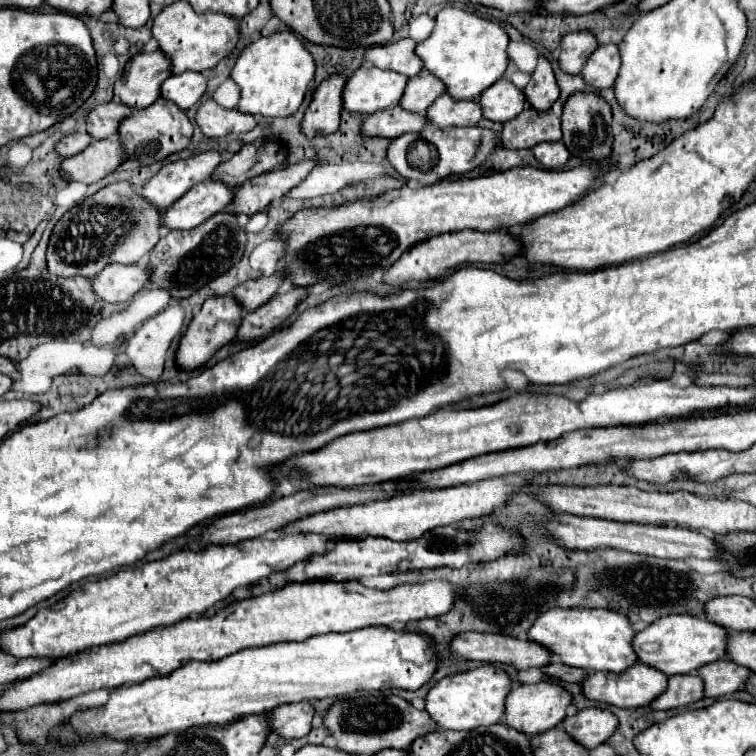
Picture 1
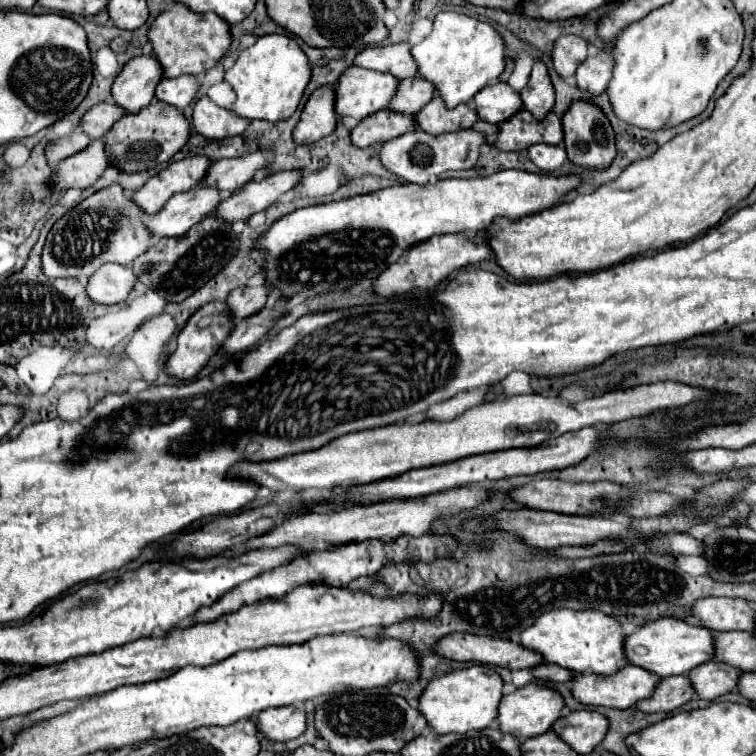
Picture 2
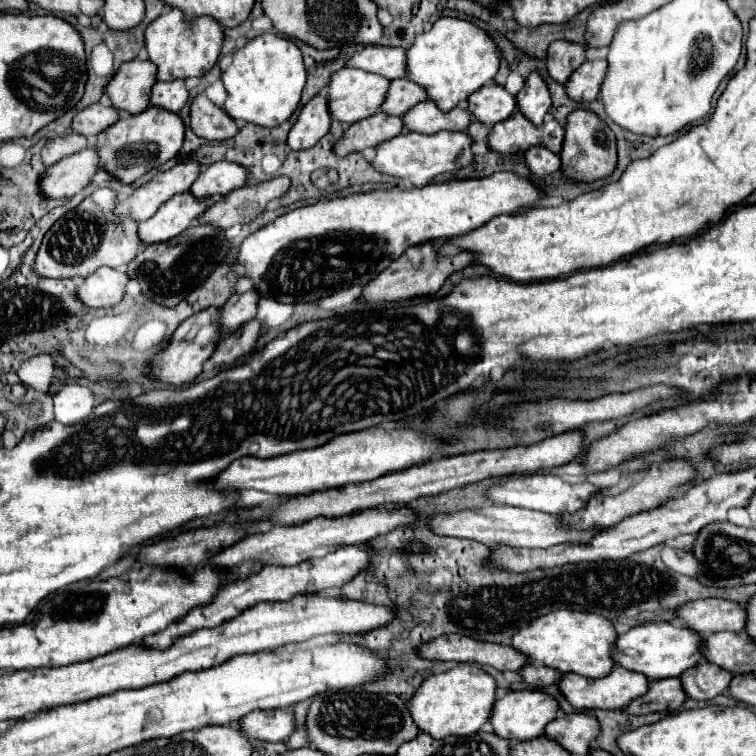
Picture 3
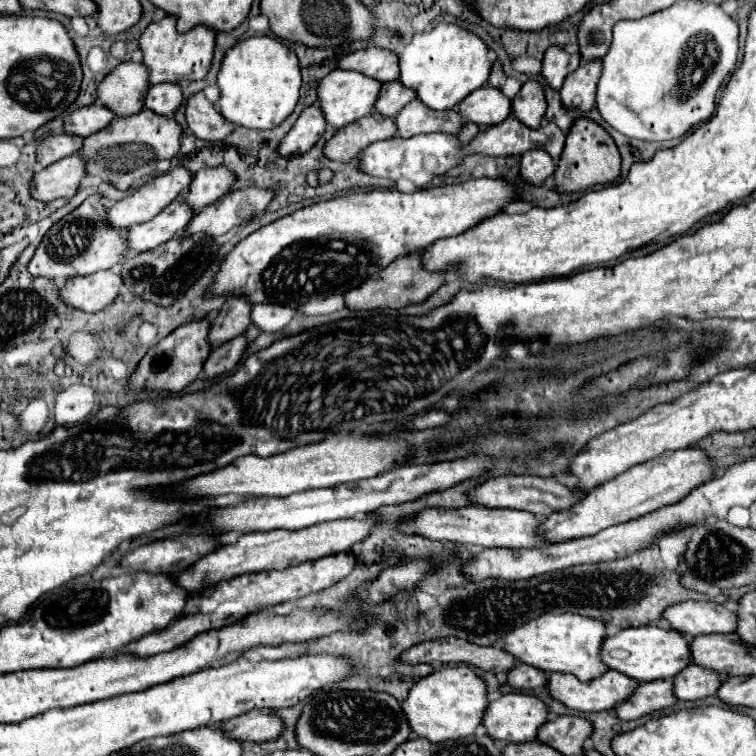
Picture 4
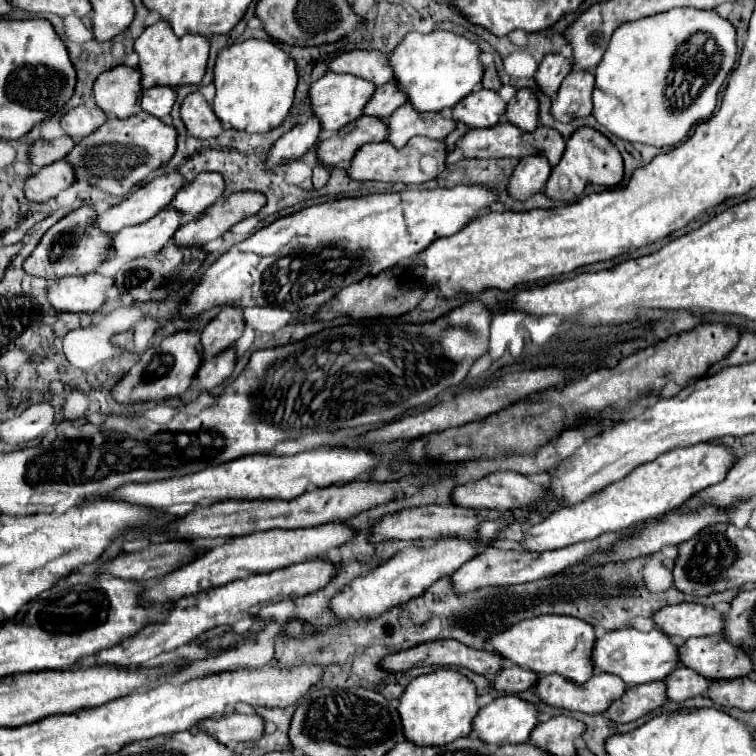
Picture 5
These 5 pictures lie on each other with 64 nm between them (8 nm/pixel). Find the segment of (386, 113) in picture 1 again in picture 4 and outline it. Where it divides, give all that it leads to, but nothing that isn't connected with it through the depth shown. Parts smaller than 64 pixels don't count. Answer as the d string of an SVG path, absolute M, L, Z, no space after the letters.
M370 114L356 120L354 124L340 128L338 134L324 146L324 154L336 162L350 162L352 158L360 156L368 144L388 140L392 136L396 136L396 120Z

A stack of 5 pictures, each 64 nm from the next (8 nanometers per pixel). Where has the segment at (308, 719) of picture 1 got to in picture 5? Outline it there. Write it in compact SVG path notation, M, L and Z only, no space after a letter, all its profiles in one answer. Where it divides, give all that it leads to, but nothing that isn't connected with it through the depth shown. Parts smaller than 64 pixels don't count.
M232 714L232 716L222 716L222 718L210 718L204 720L196 730L206 730L210 732L216 740L222 744L236 744L236 742L250 742L250 740L260 740L264 736L264 718L254 714Z

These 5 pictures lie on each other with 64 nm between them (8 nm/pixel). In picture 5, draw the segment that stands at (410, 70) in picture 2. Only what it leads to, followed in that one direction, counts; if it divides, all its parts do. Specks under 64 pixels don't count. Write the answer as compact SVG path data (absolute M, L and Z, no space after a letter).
M372 50L342 52L330 62L328 68L330 72L346 72L346 74L366 78L378 86L394 80L394 72L392 72L392 66L388 64L388 56Z

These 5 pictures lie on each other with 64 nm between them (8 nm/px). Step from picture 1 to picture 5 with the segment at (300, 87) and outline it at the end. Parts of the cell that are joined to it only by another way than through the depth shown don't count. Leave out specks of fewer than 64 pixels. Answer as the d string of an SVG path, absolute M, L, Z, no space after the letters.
M250 38L232 44L218 54L214 66L216 98L212 108L216 116L244 132L268 132L276 128L290 112L298 84L296 62L272 40Z

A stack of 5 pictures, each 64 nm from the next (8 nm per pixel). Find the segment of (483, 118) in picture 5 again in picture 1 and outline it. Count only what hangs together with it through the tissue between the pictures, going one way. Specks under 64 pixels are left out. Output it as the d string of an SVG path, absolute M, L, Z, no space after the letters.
M500 78L492 88L488 88L480 96L480 106L484 110L484 118L492 122L508 122L524 110L526 96L514 86L510 80Z

